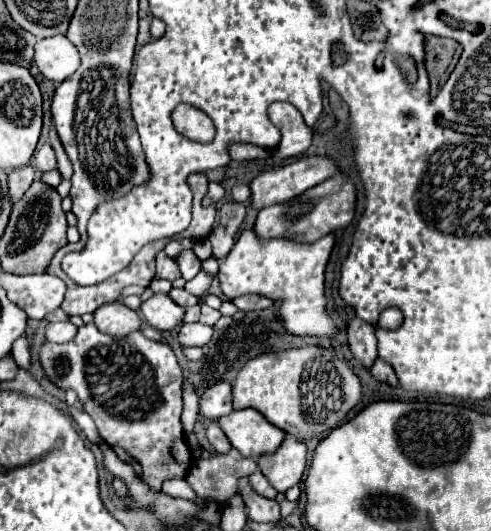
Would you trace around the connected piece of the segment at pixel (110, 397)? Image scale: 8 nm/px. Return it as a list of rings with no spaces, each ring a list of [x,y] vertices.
[[[85,324],[79,328],[77,336],[67,344],[47,342],[41,348],[41,364],[45,374],[63,390],[73,388],[85,404],[85,412],[97,424],[101,438],[115,450],[123,462],[133,464],[135,476],[141,470],[141,464],[189,464],[191,468],[191,450],[185,442],[185,432],[181,424],[181,366],[173,350],[163,344],[145,338],[141,332],[133,332],[125,338],[113,338],[95,328],[95,324]]]

